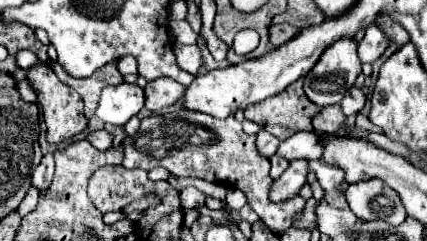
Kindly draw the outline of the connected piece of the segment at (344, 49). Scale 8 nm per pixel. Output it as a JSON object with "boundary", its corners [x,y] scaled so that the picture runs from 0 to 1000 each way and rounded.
{"boundary":[[[801,162],[749,228],[745,261],[712,320],[712,378],[731,427],[749,444],[787,436],[829,361],[834,320],[848,303],[834,203],[838,178],[829,162]]]}

